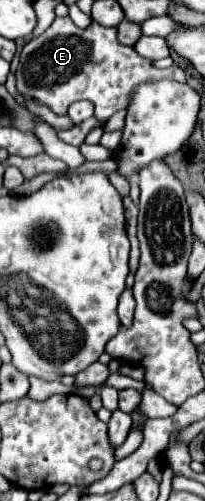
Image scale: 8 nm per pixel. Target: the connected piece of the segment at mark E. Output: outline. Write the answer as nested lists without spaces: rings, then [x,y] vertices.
[[[56,17],[42,35],[24,45],[16,79],[20,93],[48,105],[56,115],[66,115],[74,101],[88,99],[96,107],[96,117],[104,121],[108,121],[112,113],[128,107],[132,91],[140,83],[160,79],[186,83],[186,75],[178,65],[156,69],[150,59],[140,57],[132,47],[118,43],[114,27],[92,21],[88,29],[78,29],[70,17]]]

